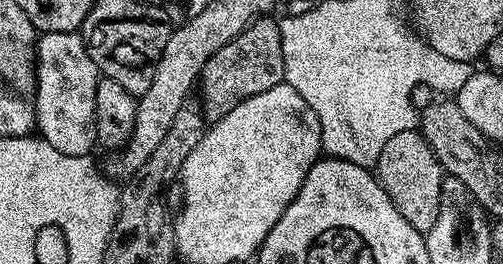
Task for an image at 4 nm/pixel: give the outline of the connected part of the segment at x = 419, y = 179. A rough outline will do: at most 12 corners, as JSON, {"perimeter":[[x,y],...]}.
{"perimeter":[[416,129],[387,141],[375,177],[407,224],[439,220],[443,171]]}

